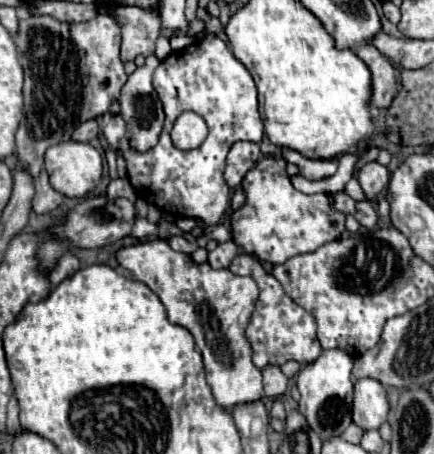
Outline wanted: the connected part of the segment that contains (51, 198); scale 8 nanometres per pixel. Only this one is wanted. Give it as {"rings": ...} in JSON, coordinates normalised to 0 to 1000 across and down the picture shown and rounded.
{"rings":[[[97,374],[92,388],[83,392],[83,432],[74,441],[78,467],[83,471],[111,471],[111,467],[129,463],[143,449],[143,441],[147,441],[147,432],[115,410],[111,383],[106,383],[106,374]]]}

